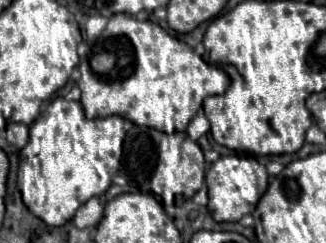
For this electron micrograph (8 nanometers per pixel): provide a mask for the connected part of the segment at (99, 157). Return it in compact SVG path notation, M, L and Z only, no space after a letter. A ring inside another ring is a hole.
M55 97L47 101L33 125L29 143L21 149L17 187L27 209L48 227L60 227L91 197L103 195L119 171L123 153L123 117L87 119L77 101ZM43 173L43 175L41 175Z

